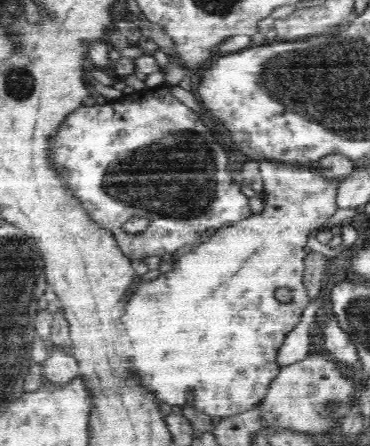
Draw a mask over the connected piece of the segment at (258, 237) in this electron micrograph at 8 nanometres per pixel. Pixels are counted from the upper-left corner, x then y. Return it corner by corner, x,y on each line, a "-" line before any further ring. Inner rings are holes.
265,158
258,159
260,175
263,181
264,195
264,207
260,213
253,213
250,217
244,218
242,221
236,222
233,225
227,225
210,236
209,240
205,243
200,243
193,248
189,253
180,256
173,265
173,269
167,271
159,279
150,280
141,283
139,288
139,302
141,304
133,304
133,302
127,302
127,314
123,314
123,322
127,322
125,326
125,334
131,338
131,342
137,346
135,348
135,358
145,358
137,370
137,378
139,378
139,384
147,390
147,392
153,392
155,398
159,398
159,402
165,402
165,404
175,404
175,406
183,406
187,402
193,404
194,409
207,414
209,417
219,417
221,419
228,418
243,412
248,412
257,406
257,404
263,400
265,394
269,390
271,380
275,380
277,374
279,374
279,364
277,364
277,352
279,352
279,346
285,342
287,333
291,332
297,324
301,321
304,311
310,305
310,298
303,285
304,274
304,260
307,254
303,251
305,244
307,244
307,238
313,235
316,230
323,228
323,225
339,208
337,205
336,196
339,188
340,181
343,178
331,177
328,174
321,174
320,170
313,166
303,165
285,165
279,161
271,161
-
279,288
289,288
293,292
292,302
283,304
275,298
275,290

